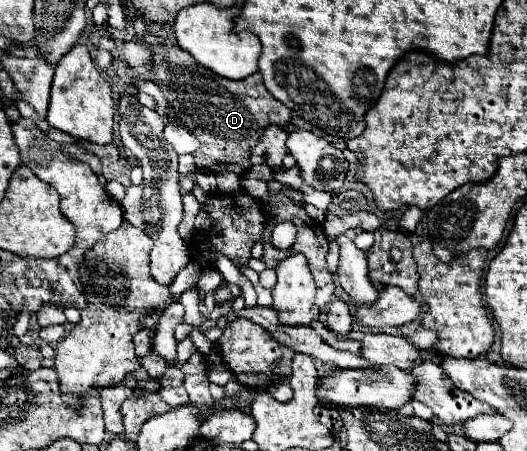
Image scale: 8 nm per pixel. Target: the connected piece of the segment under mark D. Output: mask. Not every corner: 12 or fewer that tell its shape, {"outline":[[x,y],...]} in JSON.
{"outline":[[111,30],[115,76],[153,80],[201,142],[197,168],[242,175],[253,134],[293,112],[259,72],[237,82],[171,40]]}

